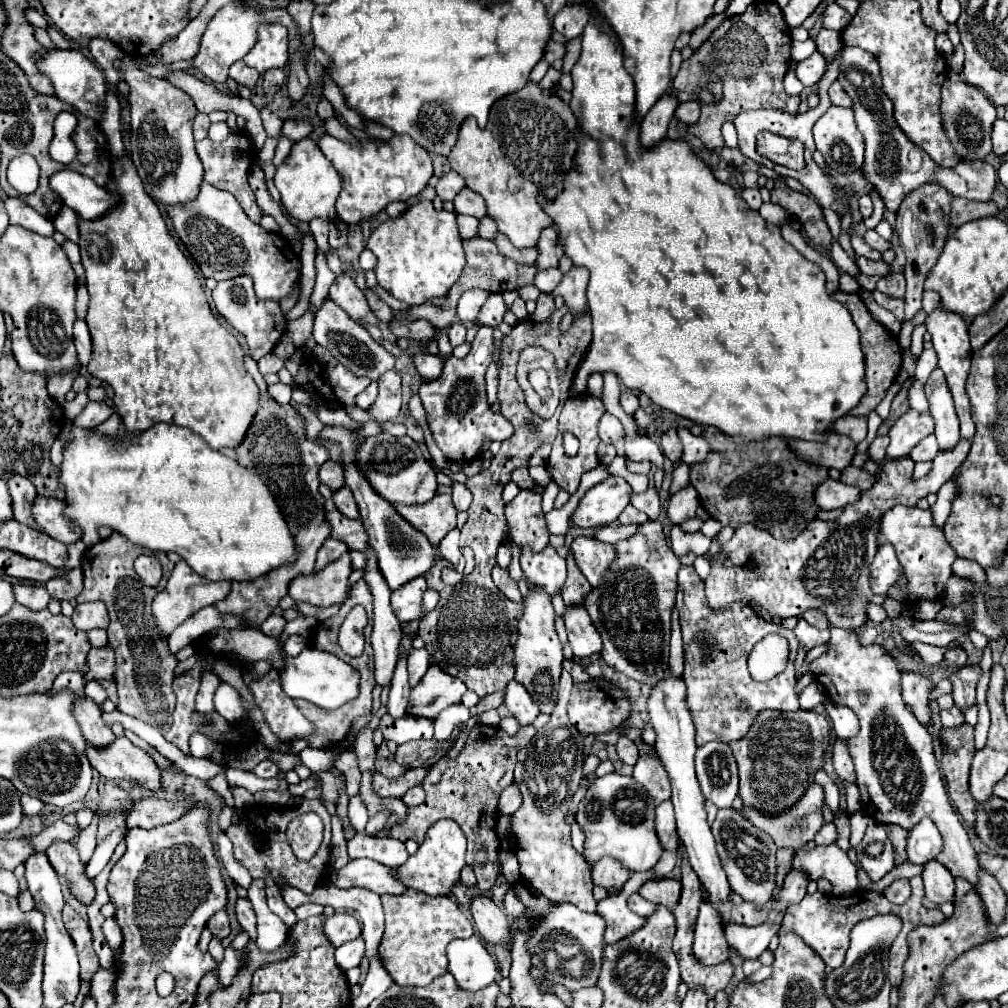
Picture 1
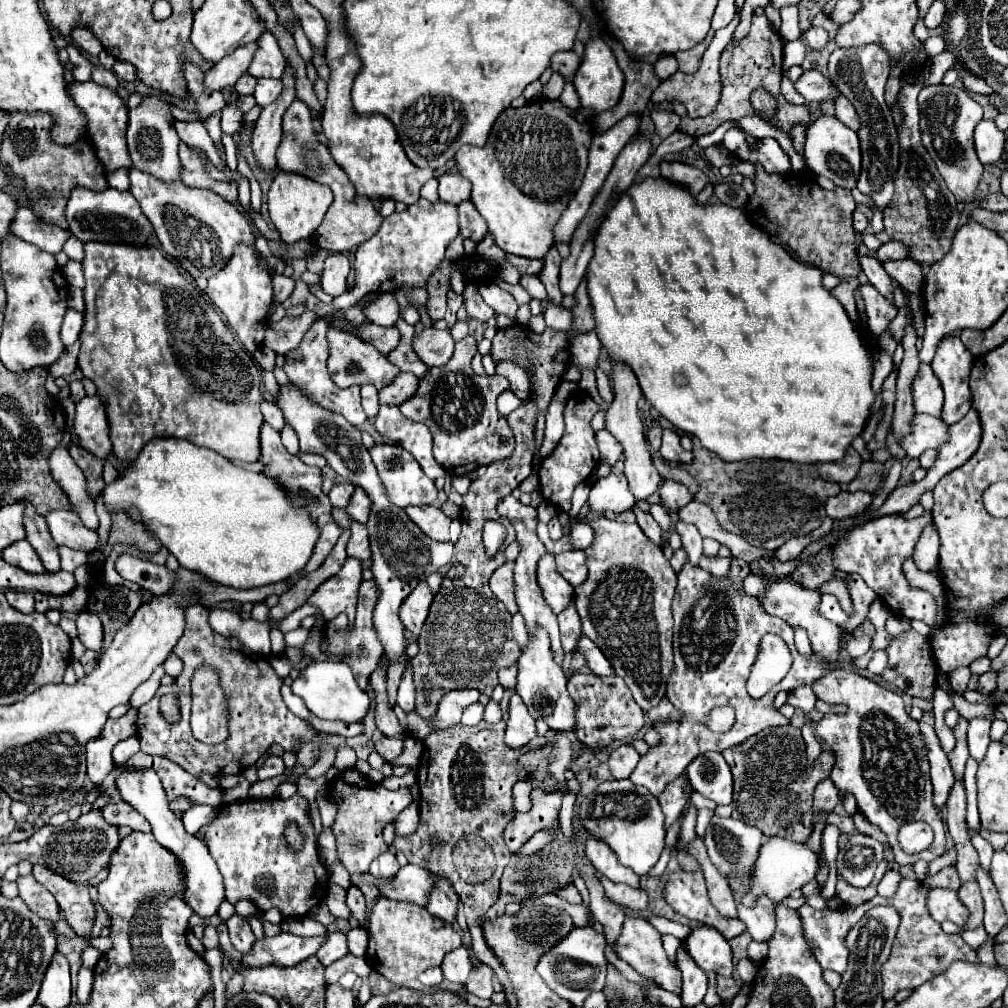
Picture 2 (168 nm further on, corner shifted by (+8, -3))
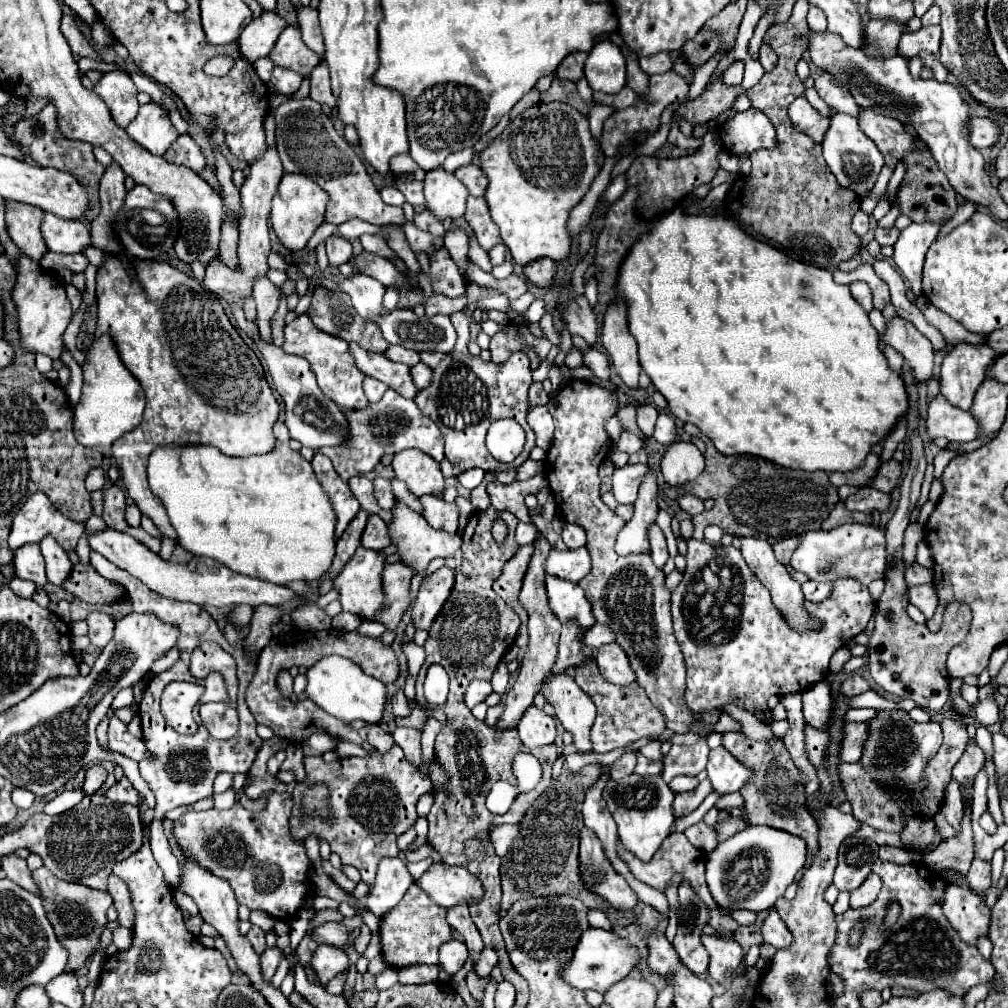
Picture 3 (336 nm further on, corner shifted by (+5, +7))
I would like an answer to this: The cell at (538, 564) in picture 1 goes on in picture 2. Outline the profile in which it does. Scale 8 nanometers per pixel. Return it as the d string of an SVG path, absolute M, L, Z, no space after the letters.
M544 554L540 558L536 576L538 576L538 586L540 586L542 594L544 594L544 600L548 602L552 612L554 614L562 612L568 606L568 602L572 600L574 588L556 570L556 562L554 562L552 554Z

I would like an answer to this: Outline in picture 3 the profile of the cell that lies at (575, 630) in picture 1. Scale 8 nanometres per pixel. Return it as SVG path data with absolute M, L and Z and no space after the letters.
M605 644L605 646L601 646L597 650L595 660L597 660L599 672L611 684L627 686L627 684L637 682L635 680L635 672L631 670L631 664L627 660L627 654L623 652L623 648L619 648L619 644Z

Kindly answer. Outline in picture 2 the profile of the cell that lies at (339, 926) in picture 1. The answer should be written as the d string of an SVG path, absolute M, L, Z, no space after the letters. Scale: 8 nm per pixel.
M326 932L324 936L324 946L320 946L320 950L316 952L318 960L328 966L332 962L336 962L338 958L346 956L350 950L348 950L348 940L346 940L346 932Z

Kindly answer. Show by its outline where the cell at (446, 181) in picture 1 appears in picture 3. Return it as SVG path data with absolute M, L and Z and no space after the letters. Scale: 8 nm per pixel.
M467 164L461 166L455 176L465 184L465 188L469 190L471 196L483 196L483 192L487 190L487 176L483 174L483 170L477 164Z

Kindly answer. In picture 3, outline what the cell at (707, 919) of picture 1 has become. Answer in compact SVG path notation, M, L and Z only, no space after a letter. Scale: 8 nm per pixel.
M703 936L703 946L711 954L709 976L715 982L723 982L735 974L743 962L743 950L735 940L721 940L715 936Z

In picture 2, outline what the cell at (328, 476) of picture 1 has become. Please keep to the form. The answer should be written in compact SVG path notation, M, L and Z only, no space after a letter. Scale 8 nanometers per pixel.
M336 482L336 484L332 486L328 498L330 498L332 506L336 506L336 508L344 508L344 506L348 504L352 492L354 492L354 486L352 486L352 484L348 484L348 482Z

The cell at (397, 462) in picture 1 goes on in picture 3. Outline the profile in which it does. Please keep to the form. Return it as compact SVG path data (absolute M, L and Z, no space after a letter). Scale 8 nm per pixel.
M403 450L393 456L395 478L403 480L415 496L435 494L441 496L445 488L445 478L439 470L439 462L419 450Z

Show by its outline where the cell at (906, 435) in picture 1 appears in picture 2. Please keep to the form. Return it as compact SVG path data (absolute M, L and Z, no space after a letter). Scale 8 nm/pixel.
M916 414L912 418L912 432L900 440L908 458L918 458L924 450L936 448L948 438L948 426L934 416Z

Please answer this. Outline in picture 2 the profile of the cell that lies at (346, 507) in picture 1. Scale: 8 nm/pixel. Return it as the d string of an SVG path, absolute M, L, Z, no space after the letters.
M354 490L352 500L348 502L348 506L344 510L346 510L346 514L350 514L352 520L356 520L360 524L366 524L368 514L370 514L370 500L364 494L364 490Z

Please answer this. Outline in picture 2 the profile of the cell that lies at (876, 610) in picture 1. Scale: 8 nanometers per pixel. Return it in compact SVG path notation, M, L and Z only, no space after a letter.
M822 594L822 602L820 602L820 612L824 618L832 620L838 626L844 626L848 622L848 614L840 608L836 596L832 594Z

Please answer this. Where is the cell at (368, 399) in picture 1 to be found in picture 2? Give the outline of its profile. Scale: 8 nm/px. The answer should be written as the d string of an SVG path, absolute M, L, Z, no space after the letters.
M372 384L362 386L362 408L368 418L374 418L378 414L378 390Z

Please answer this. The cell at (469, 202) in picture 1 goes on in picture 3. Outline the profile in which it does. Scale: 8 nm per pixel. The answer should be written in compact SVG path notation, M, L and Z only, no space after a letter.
M469 196L467 200L467 212L465 212L465 218L471 226L471 230L475 232L477 240L479 240L479 246L483 250L491 250L495 244L501 242L501 236L499 236L499 226L491 220L491 214L489 214L489 208L487 208L487 200L485 198L475 198L475 196Z

